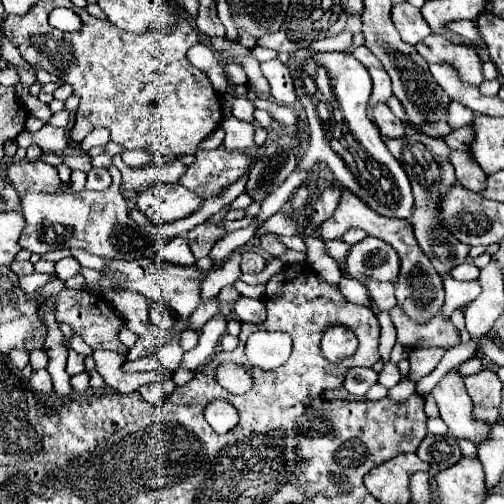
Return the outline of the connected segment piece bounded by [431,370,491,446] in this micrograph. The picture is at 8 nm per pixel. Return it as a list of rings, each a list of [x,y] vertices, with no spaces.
[[[451,370],[431,392],[435,398],[441,420],[447,424],[449,432],[457,440],[469,440],[475,446],[489,440],[491,426],[483,426],[483,422],[475,422],[473,418],[473,402],[465,390],[463,376]]]

